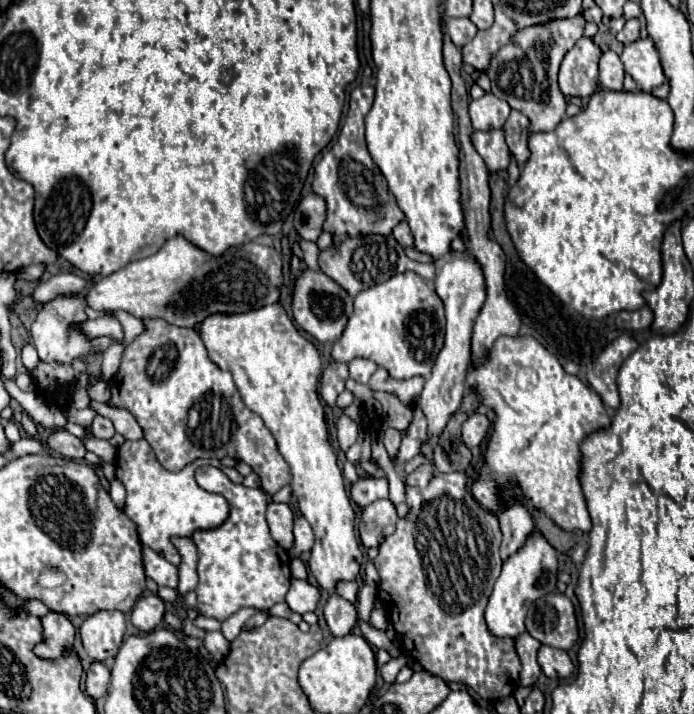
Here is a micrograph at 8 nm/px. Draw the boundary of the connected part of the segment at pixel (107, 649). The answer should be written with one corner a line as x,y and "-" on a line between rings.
97,612
85,618
79,628
85,652
99,662
115,658
125,634
125,616
121,612

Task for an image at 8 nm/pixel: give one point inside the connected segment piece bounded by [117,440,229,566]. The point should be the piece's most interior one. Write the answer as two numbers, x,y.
163,504

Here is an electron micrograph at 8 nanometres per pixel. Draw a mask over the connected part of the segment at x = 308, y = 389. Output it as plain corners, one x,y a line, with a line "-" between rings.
281,304
263,306
257,310
249,310
243,314
211,314
199,326
197,334
201,336
211,362
215,362
221,370
229,370
233,374
233,382
241,392
243,402
251,408
265,426
271,430
277,440
279,454
291,468
291,488
297,496
299,510
311,524
315,532
315,546
311,550
309,568
319,586
331,594
335,594
339,582
351,582
359,576
361,570
361,550
355,536
355,510
345,490
343,472
337,466
337,458
329,444
329,434
323,418
323,406
317,396
317,384
321,376
321,360
315,346
303,338

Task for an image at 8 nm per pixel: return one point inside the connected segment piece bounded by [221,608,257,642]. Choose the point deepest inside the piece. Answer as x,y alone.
232,626

